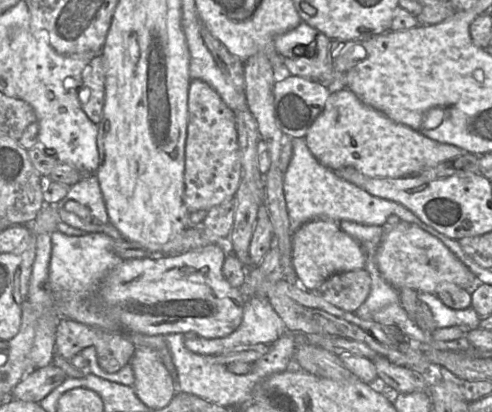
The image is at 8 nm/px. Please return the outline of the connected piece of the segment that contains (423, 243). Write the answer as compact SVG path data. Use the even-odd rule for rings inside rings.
M399 221L385 227L376 252L382 277L395 289L410 288L418 293L434 293L444 282L471 290L476 286L474 274L436 237L415 224Z

